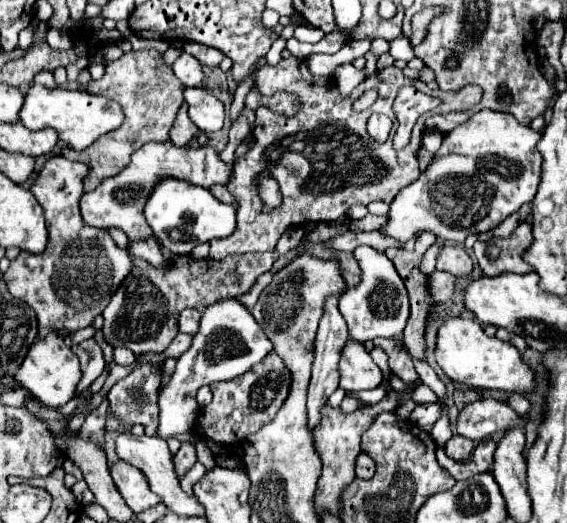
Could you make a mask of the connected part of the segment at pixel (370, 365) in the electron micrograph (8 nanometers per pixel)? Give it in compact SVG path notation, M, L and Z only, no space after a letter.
M353 339L347 341L347 347L343 349L341 363L339 363L339 375L341 375L341 387L345 391L365 391L375 389L383 383L383 373L371 359L371 355L365 351L361 343L355 343Z

